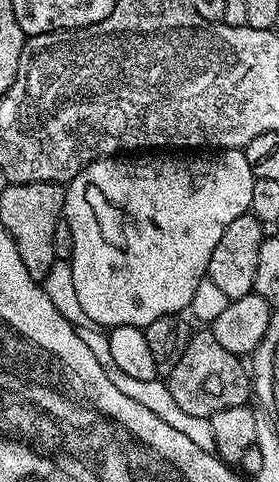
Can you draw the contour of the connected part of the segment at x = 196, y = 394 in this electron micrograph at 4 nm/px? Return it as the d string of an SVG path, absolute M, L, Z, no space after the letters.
M212 330L194 331L187 342L187 350L183 350L183 358L175 365L175 370L167 373L167 383L171 390L171 398L179 402L179 407L187 410L187 414L196 416L211 417L219 414L219 410L231 410L231 406L243 406L249 404L251 400L251 372L243 365L242 357L231 354L231 350L226 350L217 339Z

